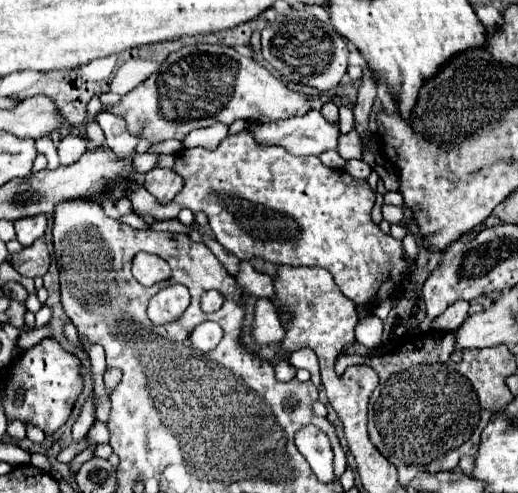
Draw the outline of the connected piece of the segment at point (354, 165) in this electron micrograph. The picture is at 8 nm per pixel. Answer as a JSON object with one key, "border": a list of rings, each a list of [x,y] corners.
{"border":[[[350,159],[348,165],[344,165],[344,171],[348,175],[352,175],[354,179],[368,179],[368,175],[370,175],[372,169],[364,161],[360,161],[360,159]]]}

